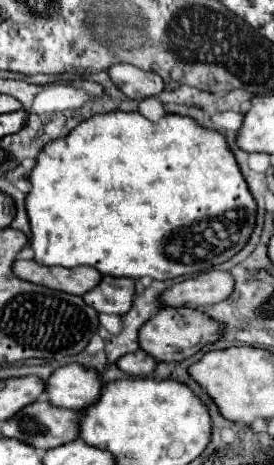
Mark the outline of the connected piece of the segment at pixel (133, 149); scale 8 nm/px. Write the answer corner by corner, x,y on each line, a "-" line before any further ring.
113,111
105,115
93,115
91,119
79,123
65,139
57,139
49,143
45,149
41,149
37,157
37,165
29,173
29,181
33,185
31,193
27,195
27,213
29,213
31,231
33,231
31,247
35,251
35,261
41,265
61,265
61,267
91,265
101,275
133,277
133,279
149,275
159,281
175,279
175,277
189,275
189,273
209,271
211,267
217,267
229,261
233,255
237,255
247,245
255,229
255,219
257,219
255,199
251,197
251,191
235,161
235,155
227,145
227,137
219,131
197,125
195,119
183,117
183,115
163,115
157,123
145,119
141,113

